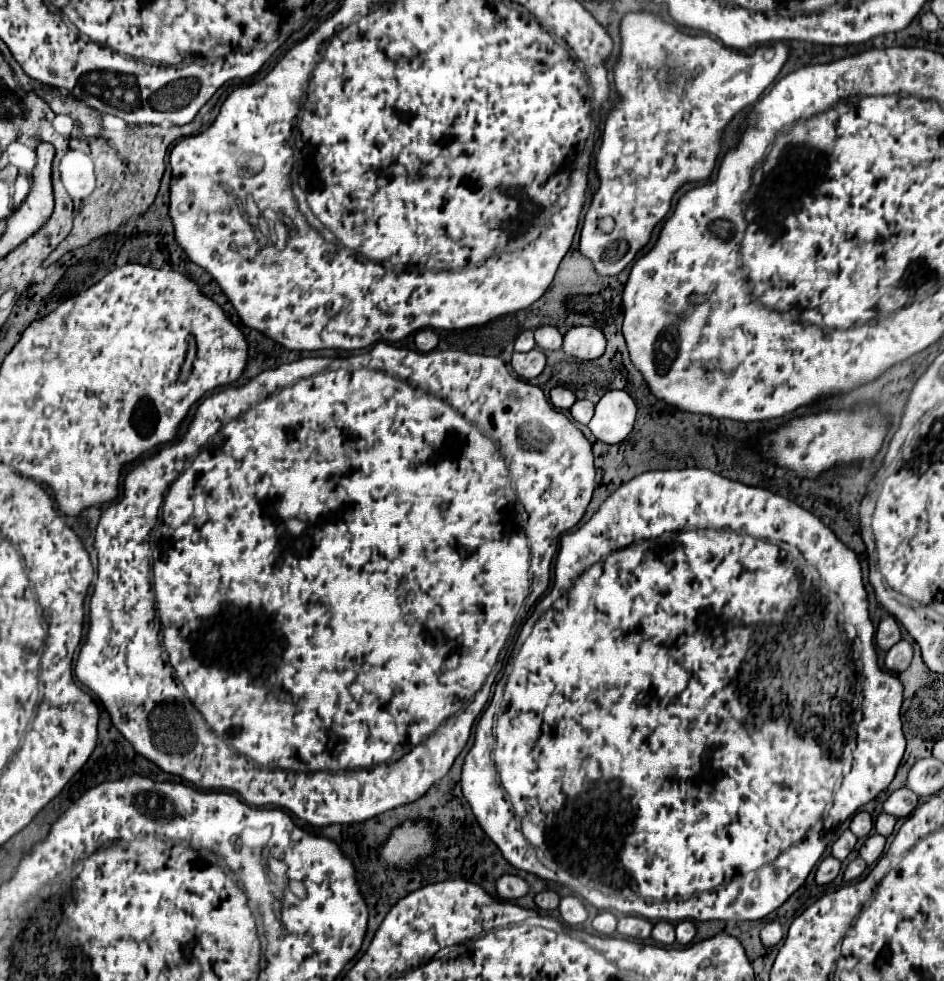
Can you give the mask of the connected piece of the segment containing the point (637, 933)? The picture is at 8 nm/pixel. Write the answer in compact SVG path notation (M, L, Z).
M621 916L619 924L617 924L617 932L627 938L645 940L651 936L651 930L653 930L653 922L639 918L639 916Z

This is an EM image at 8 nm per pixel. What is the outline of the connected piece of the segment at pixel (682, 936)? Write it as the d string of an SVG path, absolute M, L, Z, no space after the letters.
M683 920L683 922L679 922L675 932L677 932L677 942L679 942L679 944L689 944L689 942L695 938L695 934L697 934L693 920Z

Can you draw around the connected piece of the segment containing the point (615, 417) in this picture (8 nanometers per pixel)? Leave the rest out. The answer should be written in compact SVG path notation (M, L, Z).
M609 390L595 406L595 416L587 424L589 430L607 444L623 442L635 424L637 404L625 390Z

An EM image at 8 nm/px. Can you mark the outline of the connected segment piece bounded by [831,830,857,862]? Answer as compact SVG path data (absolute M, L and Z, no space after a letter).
M845 830L837 840L835 840L835 844L833 844L833 856L837 858L837 860L845 860L847 856L849 856L849 852L853 850L853 846L855 846L855 842L857 842L857 838L855 838L855 834L851 834L849 830Z

